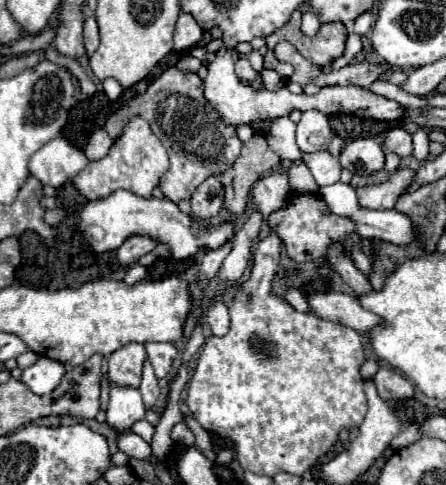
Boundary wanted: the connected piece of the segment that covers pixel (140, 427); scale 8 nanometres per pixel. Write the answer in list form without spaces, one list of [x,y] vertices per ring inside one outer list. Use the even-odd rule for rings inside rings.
[[[140,420],[140,422],[136,422],[132,428],[130,428],[134,434],[138,434],[138,436],[142,436],[148,444],[152,442],[152,438],[154,438],[154,434],[156,434],[156,428],[148,422],[148,420]]]

